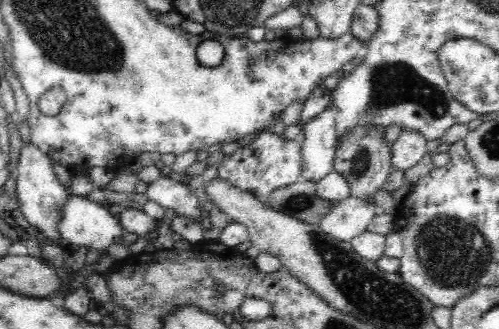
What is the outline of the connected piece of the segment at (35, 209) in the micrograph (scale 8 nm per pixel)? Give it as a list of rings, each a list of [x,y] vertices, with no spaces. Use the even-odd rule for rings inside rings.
[[[24,143],[20,152],[20,166],[16,173],[18,209],[22,217],[38,232],[44,234],[48,242],[65,249],[68,243],[59,233],[59,220],[65,202],[72,196],[67,184],[60,183],[53,170],[53,165],[47,154],[44,154],[34,143]]]

